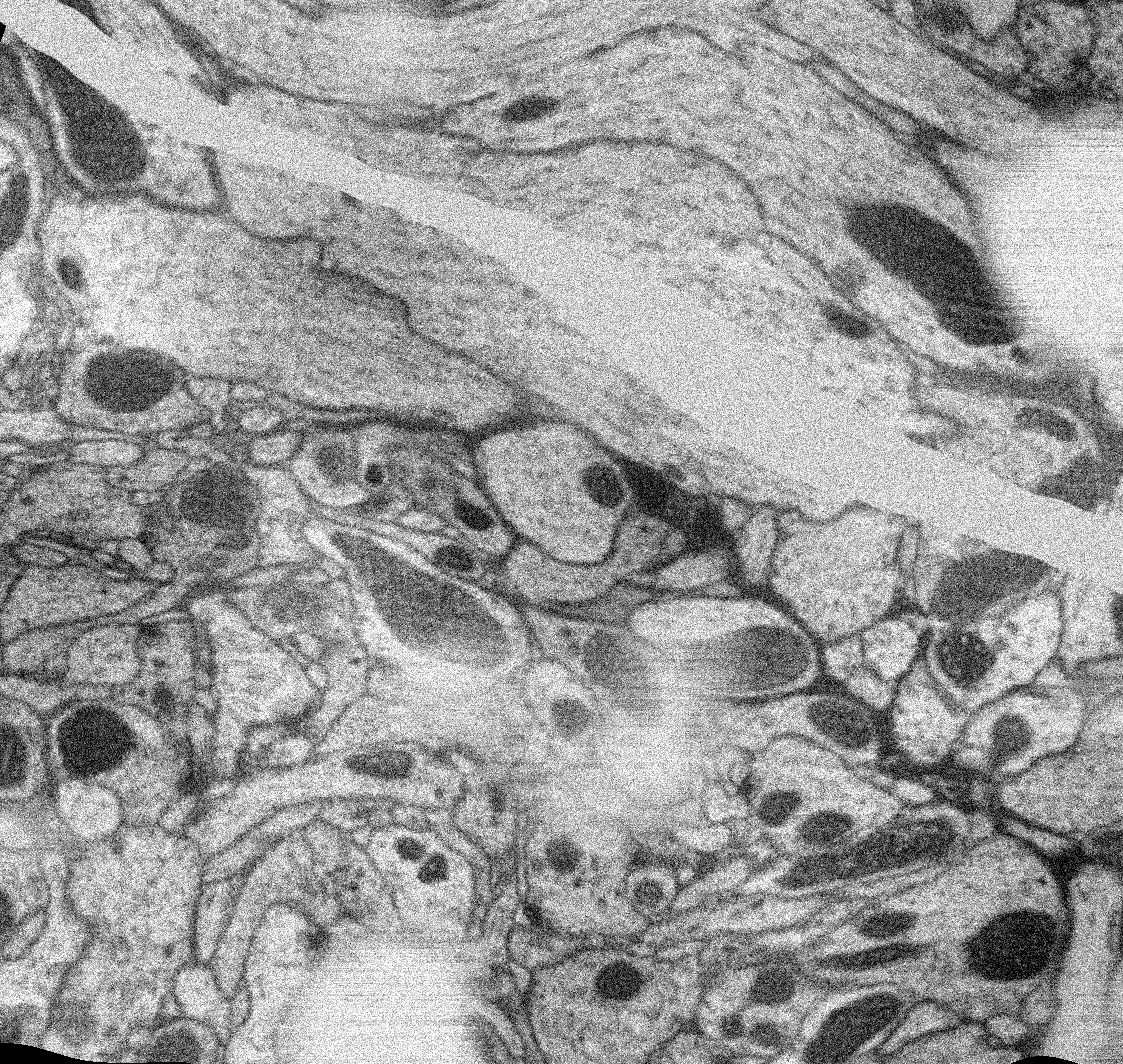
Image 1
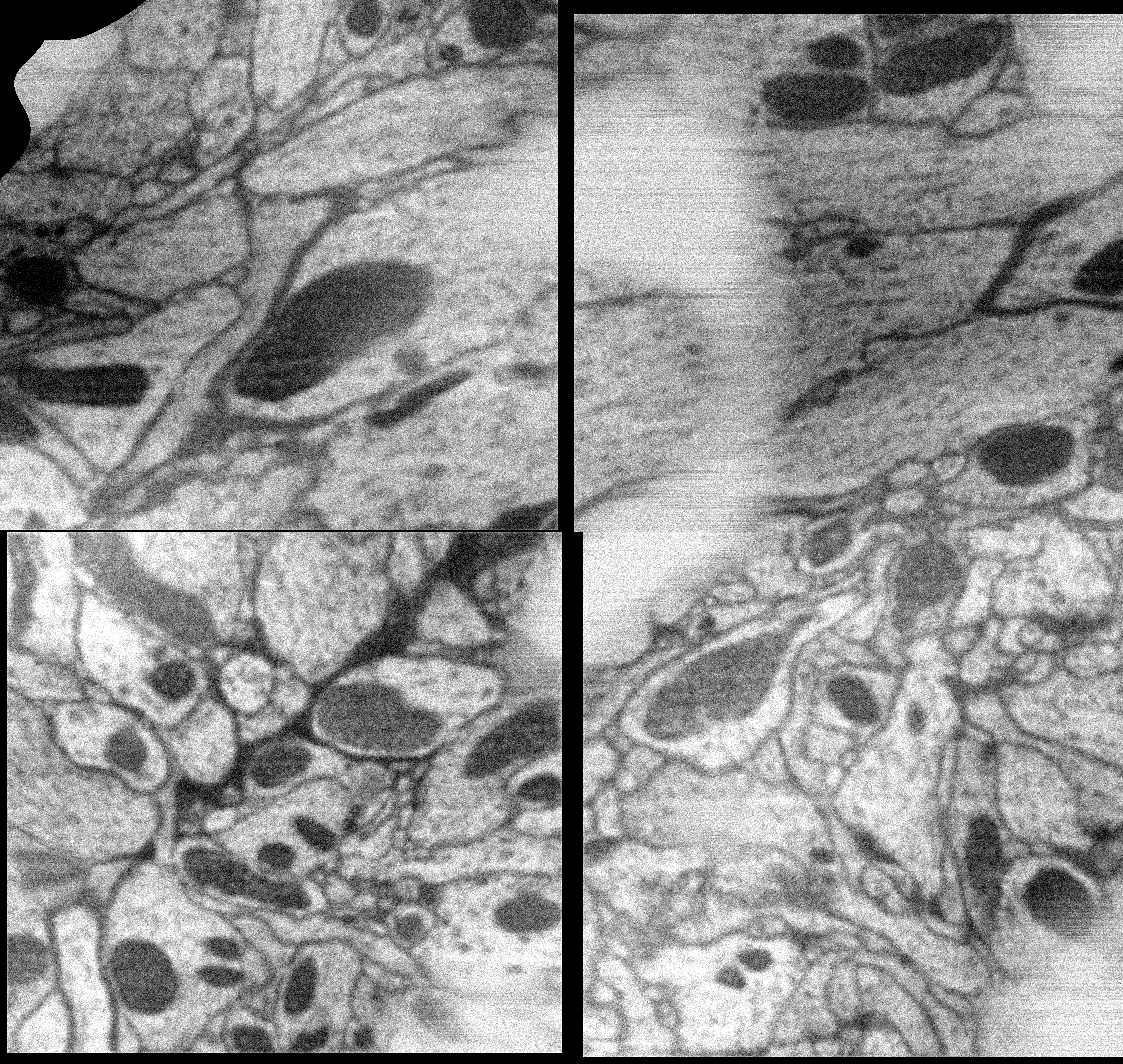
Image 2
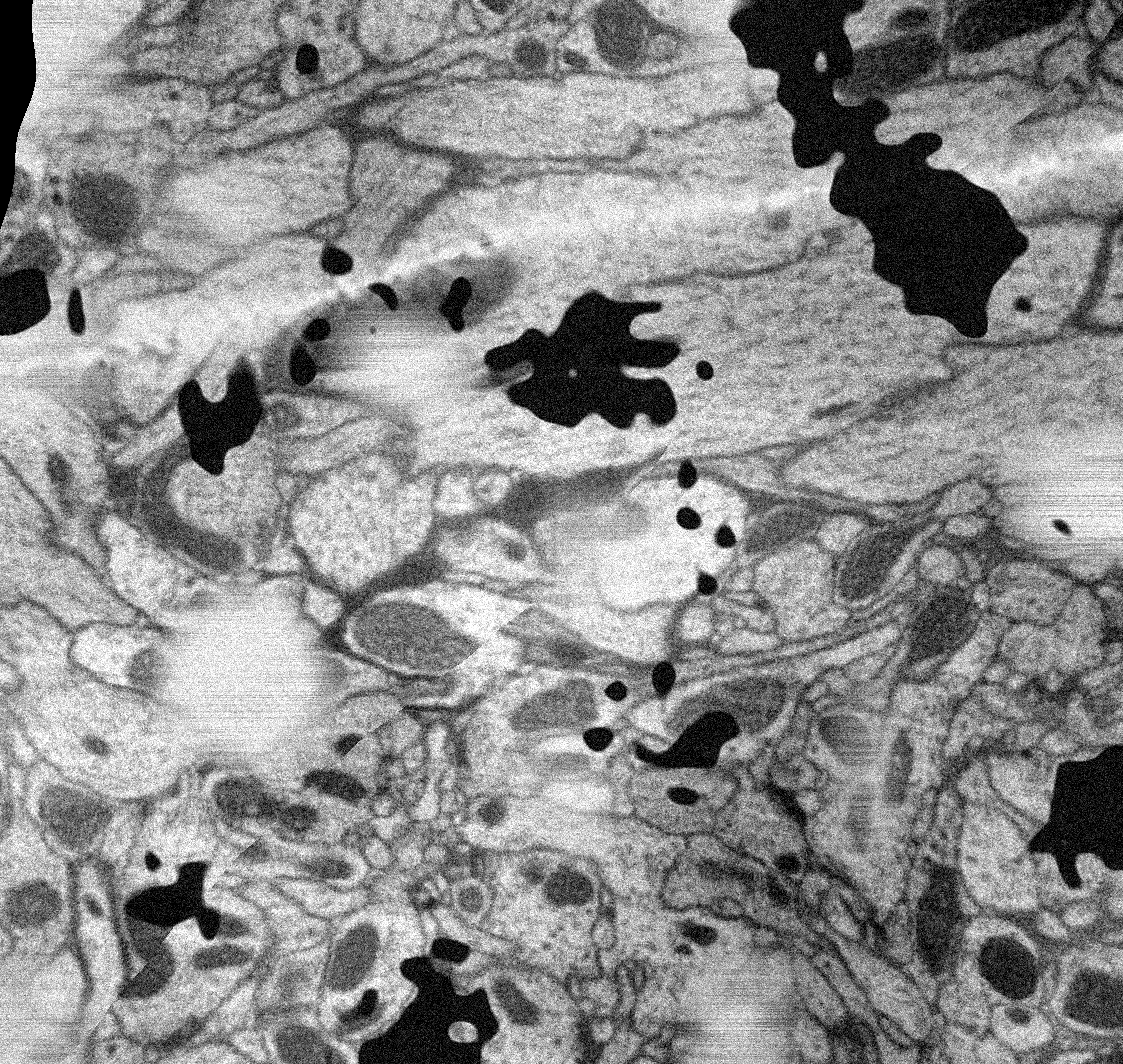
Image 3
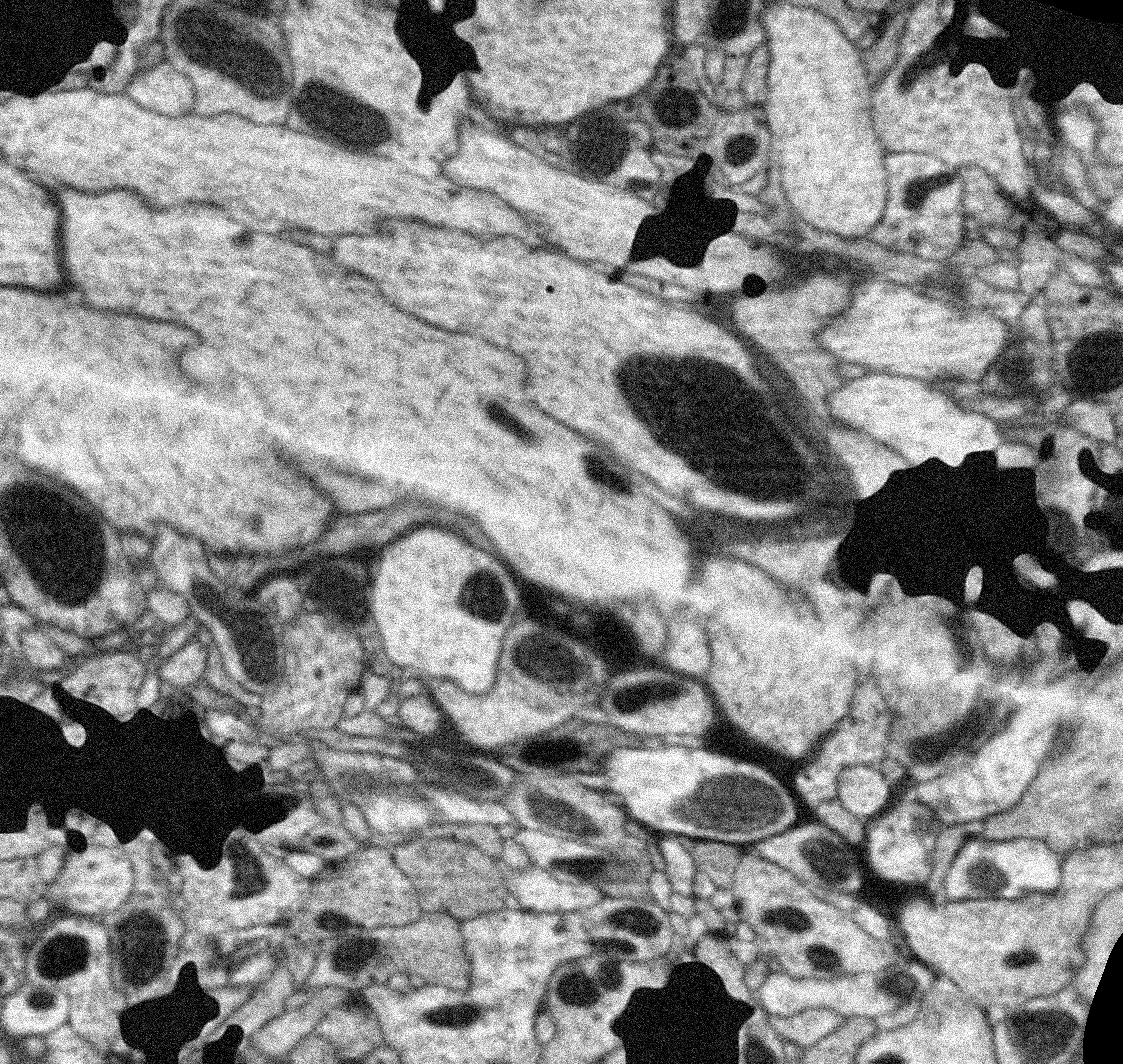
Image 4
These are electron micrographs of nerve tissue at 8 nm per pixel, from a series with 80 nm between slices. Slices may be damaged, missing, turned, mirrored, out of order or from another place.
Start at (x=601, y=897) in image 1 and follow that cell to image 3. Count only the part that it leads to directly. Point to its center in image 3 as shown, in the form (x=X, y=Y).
(x=546, y=903)

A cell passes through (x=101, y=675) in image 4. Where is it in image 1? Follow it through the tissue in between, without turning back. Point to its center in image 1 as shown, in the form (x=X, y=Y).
(x=149, y=475)

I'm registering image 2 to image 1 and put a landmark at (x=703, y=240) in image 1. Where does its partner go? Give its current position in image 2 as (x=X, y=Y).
(x=528, y=378)

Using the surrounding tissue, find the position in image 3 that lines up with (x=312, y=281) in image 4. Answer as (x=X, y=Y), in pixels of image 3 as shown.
(x=853, y=277)

